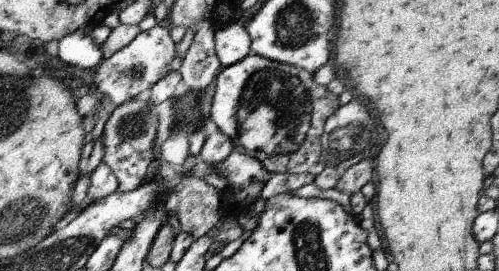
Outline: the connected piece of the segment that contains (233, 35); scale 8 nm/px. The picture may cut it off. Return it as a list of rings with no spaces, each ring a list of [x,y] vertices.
[[[234,21],[231,26],[217,29],[215,50],[224,68],[242,61],[251,53],[251,37],[242,22]]]

